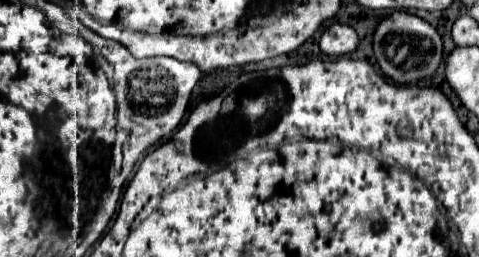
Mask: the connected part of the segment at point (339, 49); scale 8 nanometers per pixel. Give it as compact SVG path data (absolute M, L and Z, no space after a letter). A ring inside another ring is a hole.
M334 24L328 30L324 30L320 38L320 50L326 56L342 56L348 52L354 52L358 48L358 34L352 26L346 24Z

